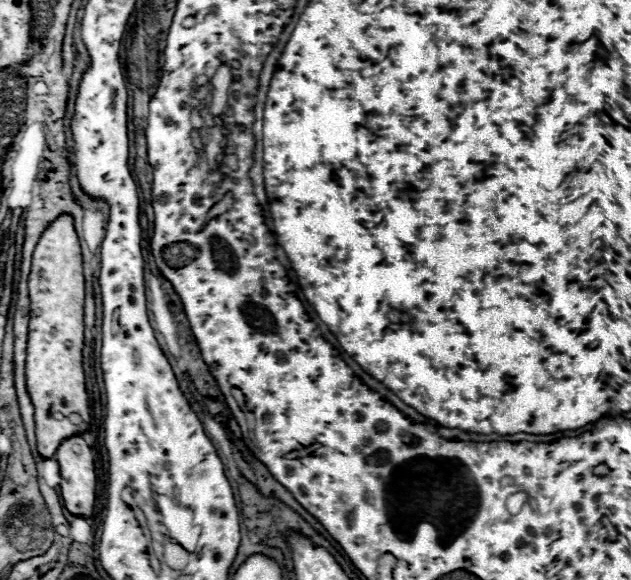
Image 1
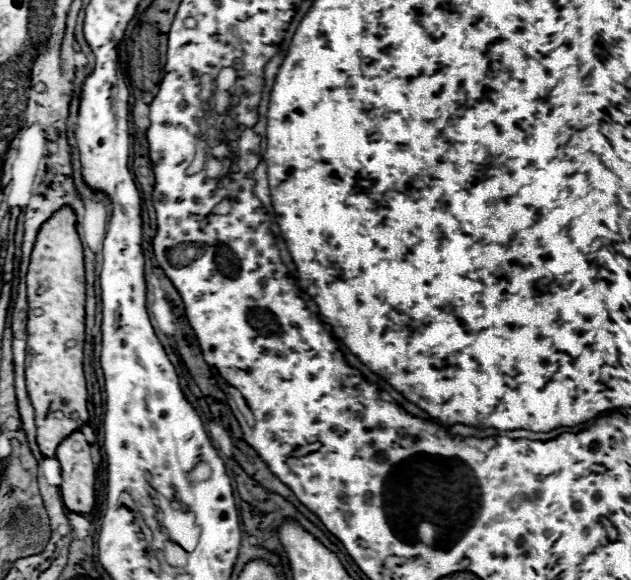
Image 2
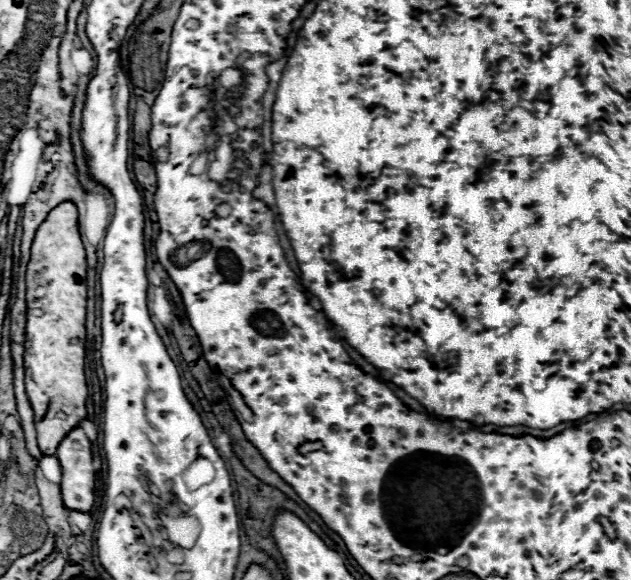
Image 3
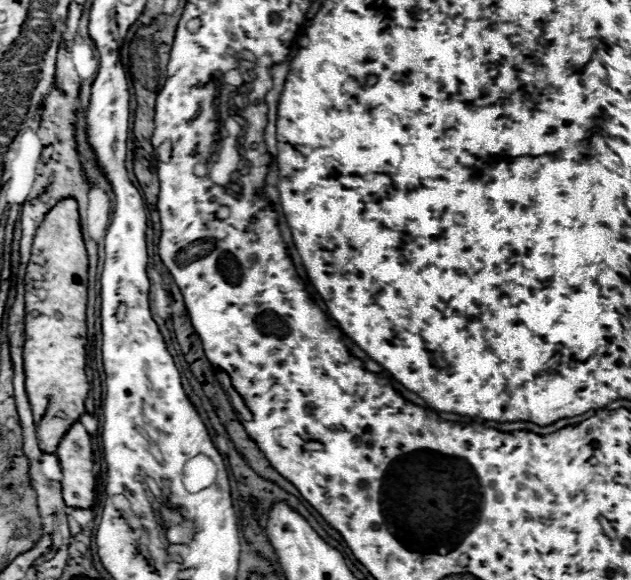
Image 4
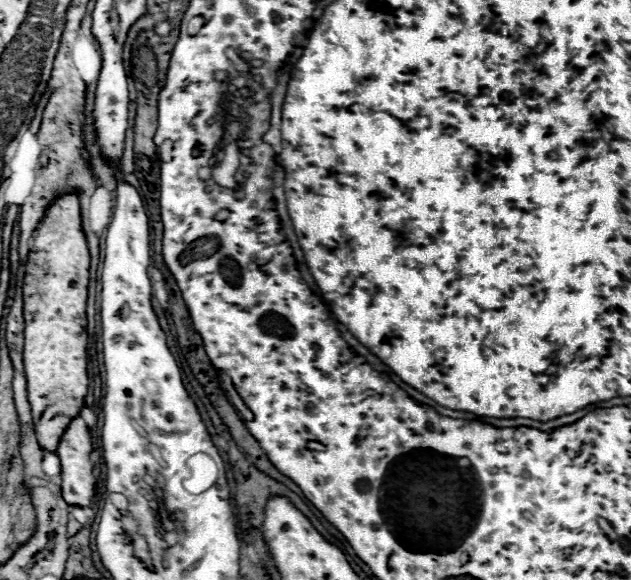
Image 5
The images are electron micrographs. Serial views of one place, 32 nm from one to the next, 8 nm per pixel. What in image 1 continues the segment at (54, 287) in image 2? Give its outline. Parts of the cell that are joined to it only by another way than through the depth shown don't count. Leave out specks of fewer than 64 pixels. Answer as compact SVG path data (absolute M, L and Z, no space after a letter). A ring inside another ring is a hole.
M60 216L40 238L28 276L30 324L26 386L34 404L36 446L42 458L52 458L58 446L74 434L90 430L88 394L82 368L84 346L84 276L82 252L70 216Z

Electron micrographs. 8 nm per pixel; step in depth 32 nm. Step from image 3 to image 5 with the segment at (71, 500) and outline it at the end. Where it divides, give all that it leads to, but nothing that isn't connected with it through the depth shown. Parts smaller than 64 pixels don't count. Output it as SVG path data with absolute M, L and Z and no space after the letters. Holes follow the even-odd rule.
M74 418L66 428L58 450L62 464L62 496L70 506L90 506L94 498L94 476L92 476L92 438L82 422Z

